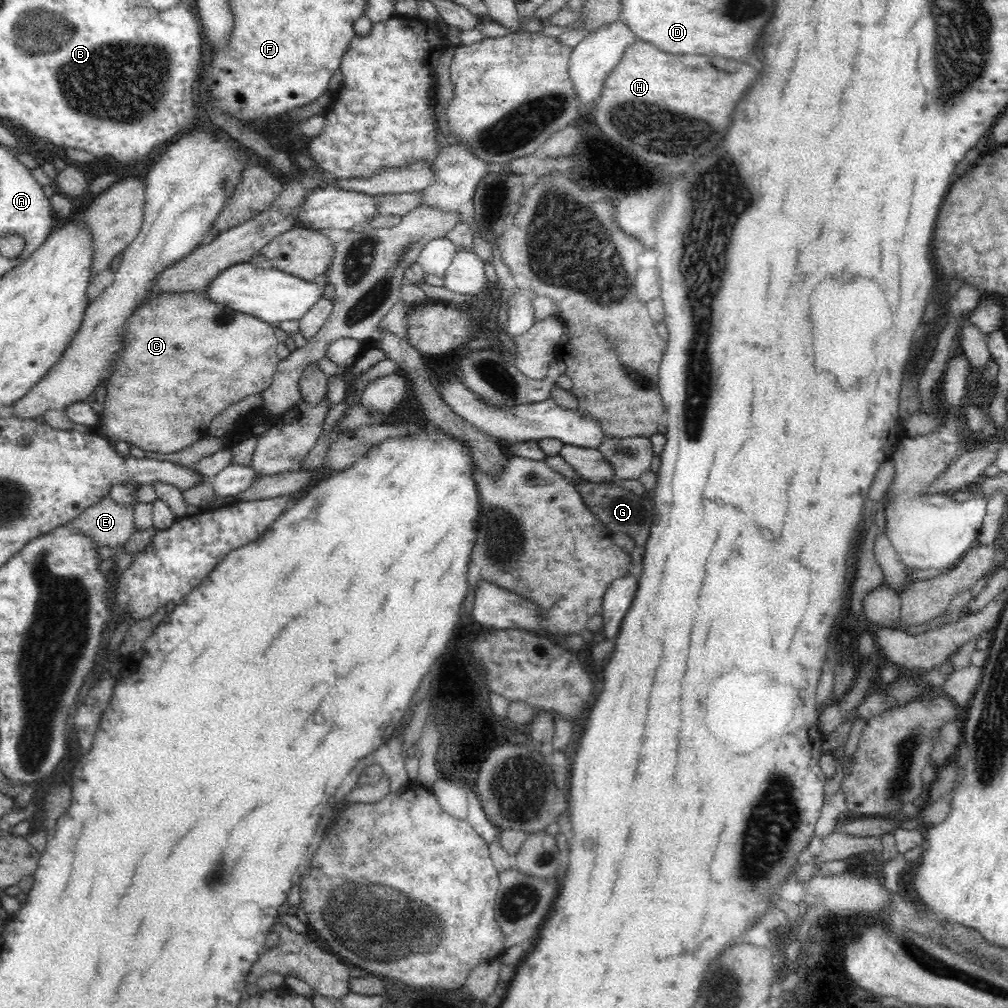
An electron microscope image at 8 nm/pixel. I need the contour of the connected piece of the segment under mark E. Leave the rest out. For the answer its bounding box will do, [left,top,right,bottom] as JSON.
[66,496,135,545]

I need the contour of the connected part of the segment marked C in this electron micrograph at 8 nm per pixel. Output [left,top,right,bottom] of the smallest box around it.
[99,292,281,454]

